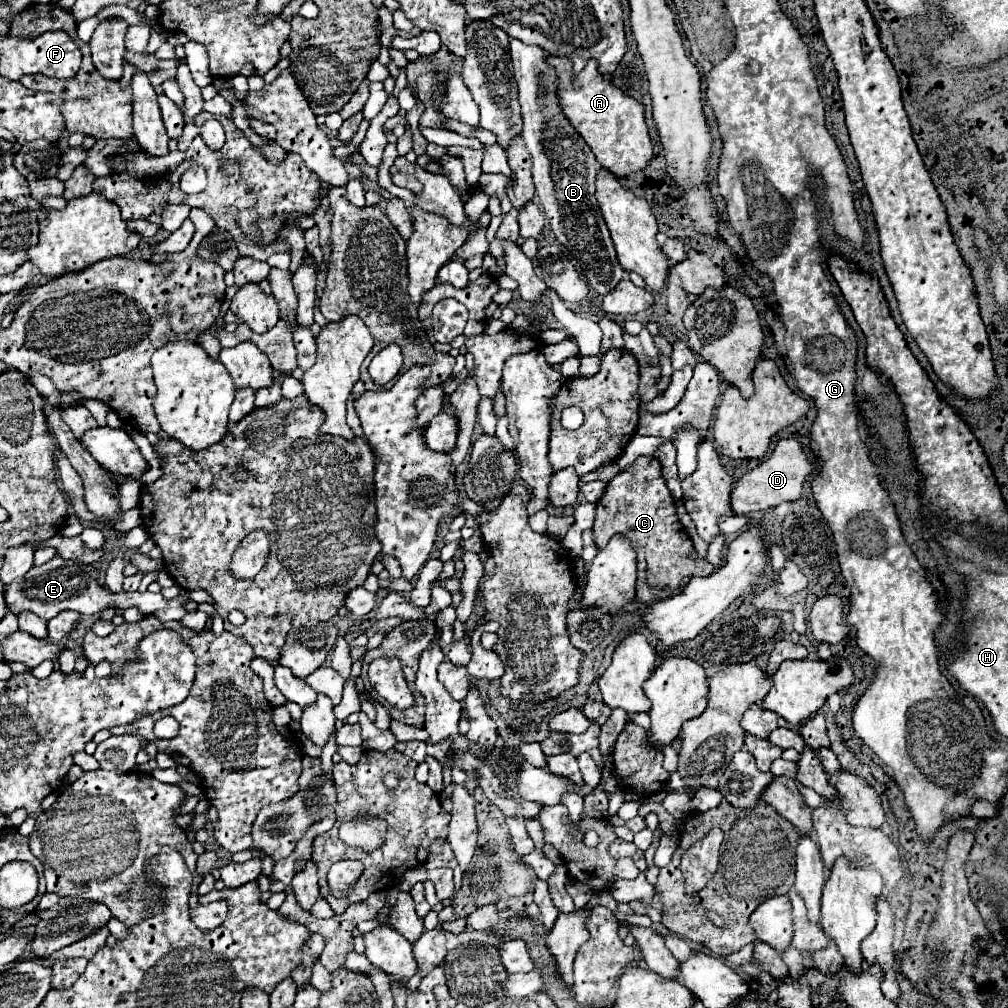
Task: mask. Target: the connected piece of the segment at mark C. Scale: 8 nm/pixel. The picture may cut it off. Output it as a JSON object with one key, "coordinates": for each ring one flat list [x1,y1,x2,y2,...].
{"coordinates":[[639,456,627,470,619,472,597,502,595,544,603,548,615,532,627,536,637,552,637,598,645,604,675,596,693,576,715,572,715,566,705,558,693,558,693,542,677,520,675,502,661,476,661,464,653,456]]}

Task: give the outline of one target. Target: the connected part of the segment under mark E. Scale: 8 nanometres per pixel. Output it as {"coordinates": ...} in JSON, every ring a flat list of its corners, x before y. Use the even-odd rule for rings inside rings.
{"coordinates":[[59,554,45,562,39,568,31,568,25,578,19,578,11,582,5,588,5,602,13,614,19,612,35,612,43,620,53,618,61,610,75,610,79,614,97,614,105,608,137,608,141,614,155,614,157,610,167,608,167,600,161,594,151,594,151,592,121,592,121,594,111,594,109,590,103,590,97,584,97,570,91,564,83,564,79,560,65,560]]}

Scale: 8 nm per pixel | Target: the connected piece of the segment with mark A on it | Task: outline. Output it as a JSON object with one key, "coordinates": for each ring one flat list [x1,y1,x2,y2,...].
{"coordinates":[[549,56,547,62,555,66,559,74,559,104,575,130,589,144,597,162,617,178,625,178,633,172,645,170,649,160,653,158,653,144,647,132,643,104,621,92,613,82,605,80,593,60,581,72,575,72,571,60,567,58]]}

